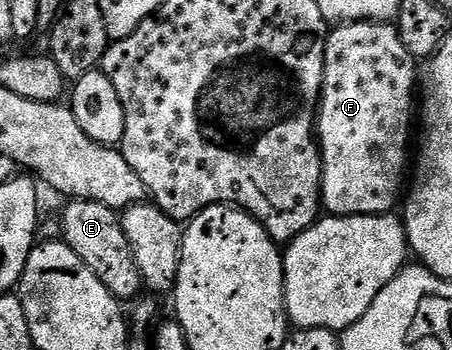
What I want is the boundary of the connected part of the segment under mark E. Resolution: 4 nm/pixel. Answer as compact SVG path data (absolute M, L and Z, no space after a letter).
M70 199L67 207L62 211L62 235L61 242L69 245L100 277L104 289L112 293L119 301L134 301L143 294L144 288L140 269L136 269L136 261L132 257L132 249L128 245L128 237L124 233L120 222L119 212L114 211L108 205L100 205L100 201L88 201L87 199Z

